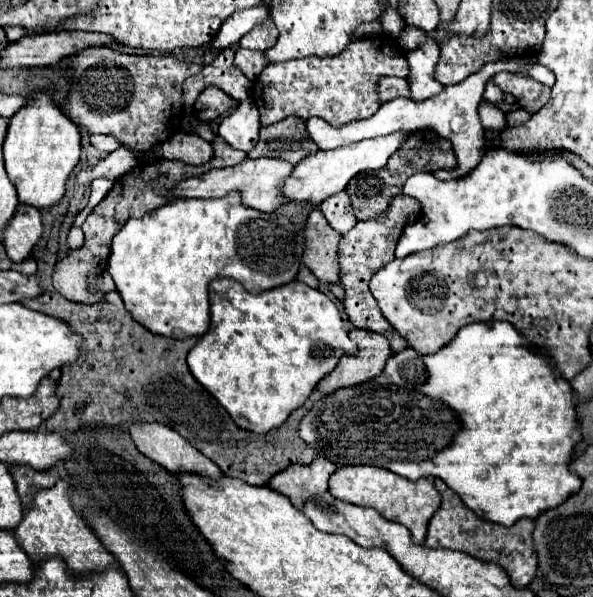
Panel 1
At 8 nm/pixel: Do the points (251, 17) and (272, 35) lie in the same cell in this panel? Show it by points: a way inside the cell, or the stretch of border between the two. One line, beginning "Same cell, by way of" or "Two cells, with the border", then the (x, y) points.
Two cells, with the border (239, 44), (240, 40), (246, 34), (248, 34), (248, 32), (251, 32), (254, 28), (260, 27), (261, 25), (267, 24), (268, 20), (271, 19)

